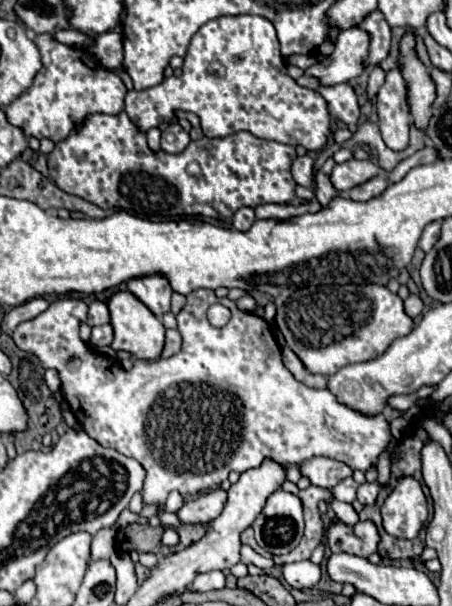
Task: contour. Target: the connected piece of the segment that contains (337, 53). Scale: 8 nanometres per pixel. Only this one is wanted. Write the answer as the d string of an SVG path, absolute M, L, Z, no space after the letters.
M360 27L344 29L338 35L332 55L324 63L316 63L310 69L306 69L306 75L320 77L322 85L346 83L366 69L362 59L366 59L368 45L370 35L366 35L366 31L362 31Z

